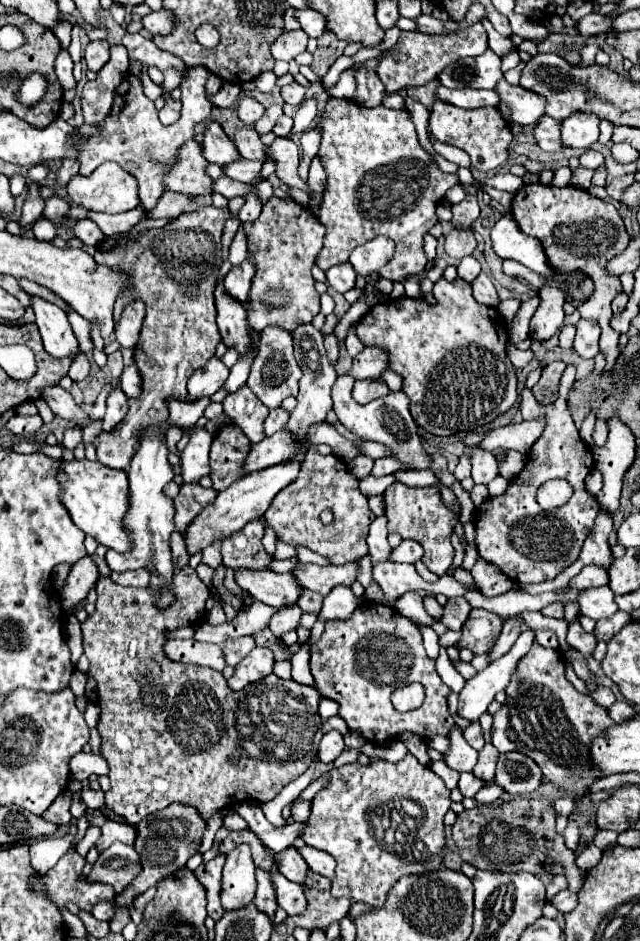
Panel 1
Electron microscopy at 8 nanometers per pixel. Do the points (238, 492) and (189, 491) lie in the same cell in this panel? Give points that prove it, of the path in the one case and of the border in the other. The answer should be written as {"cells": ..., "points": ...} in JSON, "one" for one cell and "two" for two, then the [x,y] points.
{"cells":"two","points":[[195,519],[195,517],[199,516],[199,513],[203,512],[203,509],[207,508],[207,505],[210,505],[217,498],[218,492]]}

